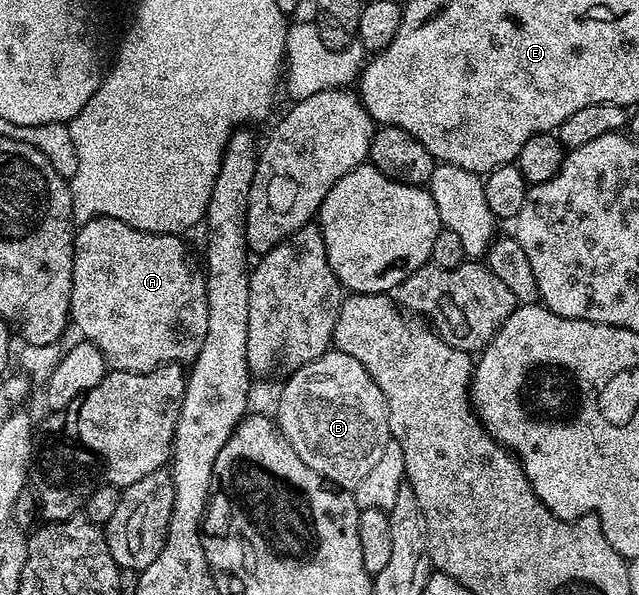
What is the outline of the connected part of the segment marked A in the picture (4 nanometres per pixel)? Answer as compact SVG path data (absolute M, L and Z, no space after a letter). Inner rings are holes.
M100 215L88 223L81 224L75 232L73 243L75 245L74 269L72 270L71 309L69 316L74 327L83 334L87 342L94 344L104 355L104 362L113 371L152 371L156 367L167 363L191 364L198 357L202 349L202 341L206 337L208 324L208 284L206 275L199 266L188 260L188 247L185 240L178 235L159 235L146 233L142 229L134 229L109 215Z

